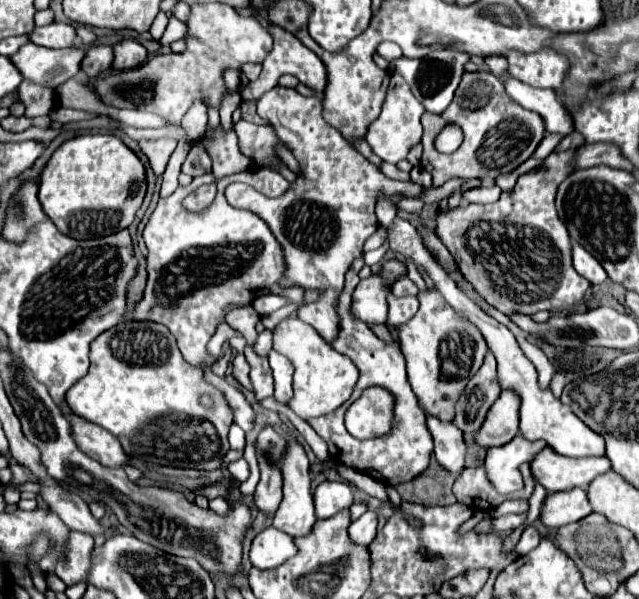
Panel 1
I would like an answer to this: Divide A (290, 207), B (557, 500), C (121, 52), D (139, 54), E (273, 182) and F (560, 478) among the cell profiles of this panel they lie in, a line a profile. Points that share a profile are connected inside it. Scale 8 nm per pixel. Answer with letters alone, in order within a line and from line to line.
A
B
C D
E
F

